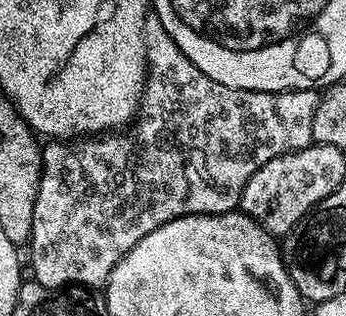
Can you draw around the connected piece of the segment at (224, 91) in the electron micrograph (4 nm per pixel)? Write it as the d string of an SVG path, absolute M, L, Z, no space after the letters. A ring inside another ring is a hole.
M148 16L145 23L145 47L147 48L147 64L149 72L147 83L143 90L141 108L134 122L135 133L131 133L122 141L119 135L99 135L94 139L79 139L74 143L60 143L51 139L42 146L43 150L43 170L39 176L39 186L37 187L37 203L33 203L33 227L29 238L31 245L31 269L34 280L40 281L45 287L62 289L72 283L84 287L99 287L106 282L113 267L126 253L135 246L145 235L157 231L165 223L169 223L178 217L193 217L197 213L229 213L238 206L245 183L249 183L258 169L265 167L273 159L277 159L283 153L296 153L299 149L308 149L312 142L313 135L313 115L317 115L320 94L314 89L297 89L286 93L258 93L248 89L234 89L225 87L209 75L202 73L195 64L190 61L184 53L173 43L169 31L159 18Z

